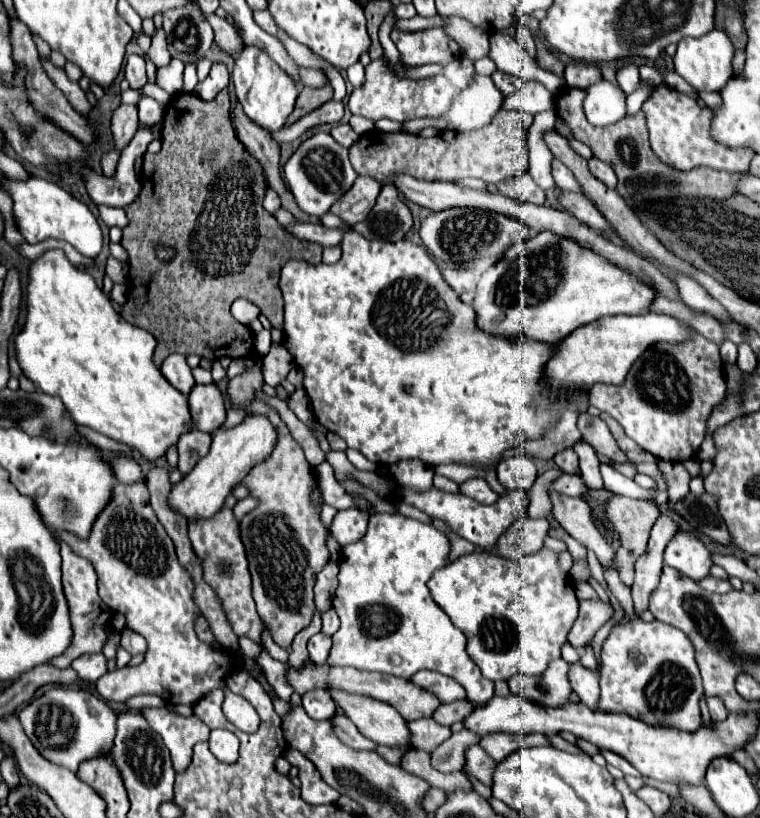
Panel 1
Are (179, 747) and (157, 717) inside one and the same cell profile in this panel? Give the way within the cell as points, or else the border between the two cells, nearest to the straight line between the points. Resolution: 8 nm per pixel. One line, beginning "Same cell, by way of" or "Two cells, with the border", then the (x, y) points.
Same cell, by way of (166, 735)

